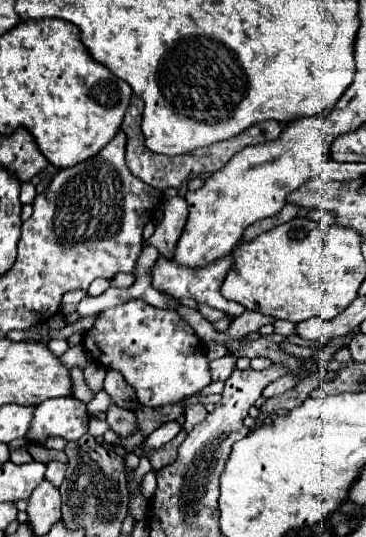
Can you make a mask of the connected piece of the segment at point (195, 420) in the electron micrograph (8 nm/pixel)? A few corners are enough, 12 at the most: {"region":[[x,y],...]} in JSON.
{"region":[[190,405],[184,413],[184,431],[190,433],[194,425],[206,419],[204,405]]}

